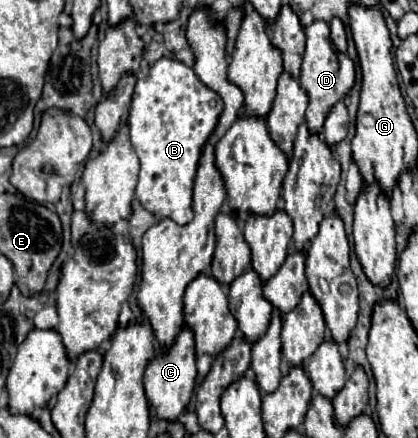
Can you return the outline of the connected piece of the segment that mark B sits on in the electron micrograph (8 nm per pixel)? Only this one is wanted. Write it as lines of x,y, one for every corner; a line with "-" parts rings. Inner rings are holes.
163,57
149,67
147,77
137,79
127,117
131,145
141,163
135,197
157,219
171,217
179,225
191,221
191,189
197,161
221,111
221,97
203,85
191,67
177,59

